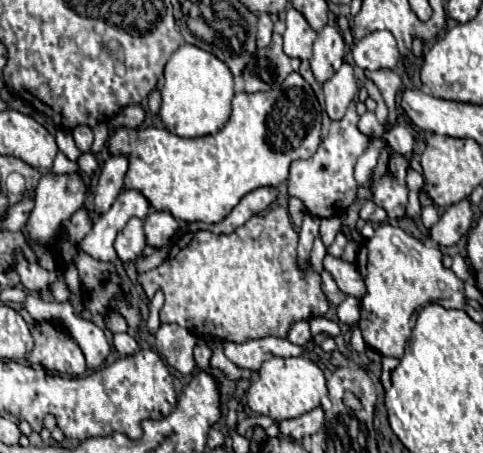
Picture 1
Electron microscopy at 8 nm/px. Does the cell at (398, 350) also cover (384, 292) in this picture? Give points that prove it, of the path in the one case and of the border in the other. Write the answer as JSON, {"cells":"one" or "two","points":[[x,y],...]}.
{"cells":"one","points":[[399,346]]}

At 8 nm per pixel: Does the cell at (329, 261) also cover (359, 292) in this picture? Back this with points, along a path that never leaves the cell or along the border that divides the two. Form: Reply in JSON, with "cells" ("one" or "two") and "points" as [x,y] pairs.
{"cells":"one","points":[[344,268],[351,284]]}

